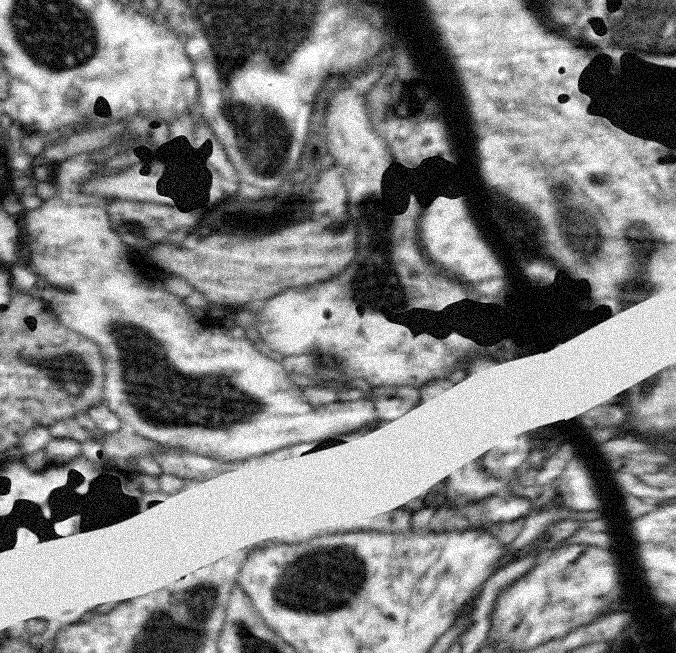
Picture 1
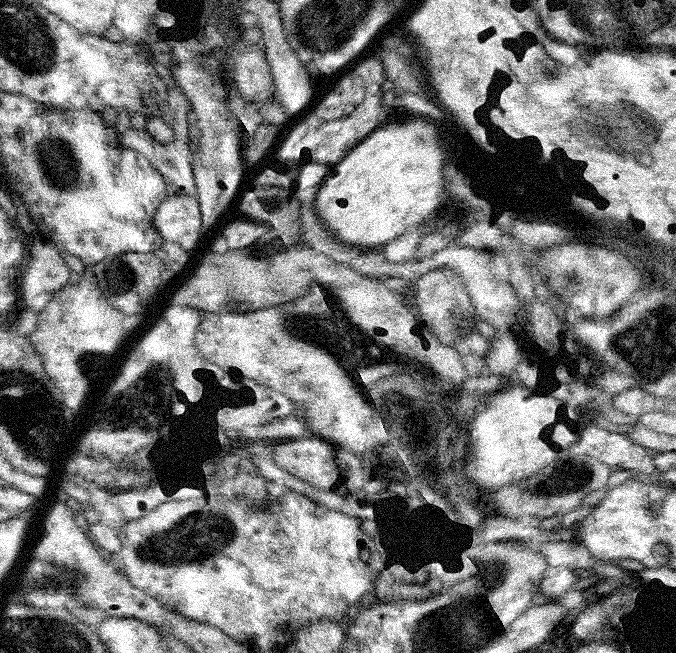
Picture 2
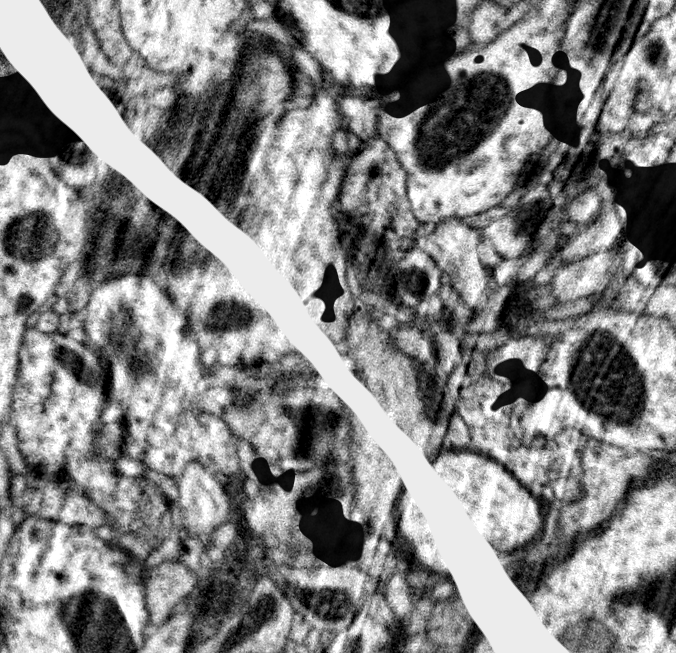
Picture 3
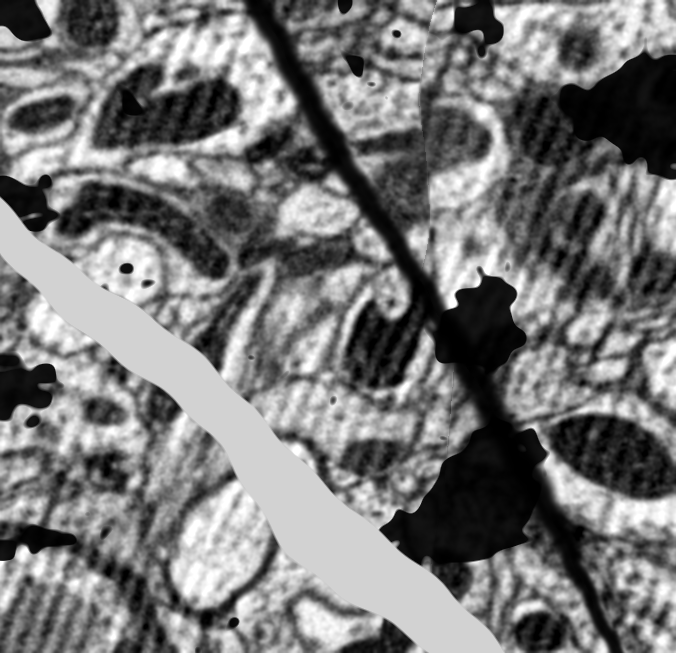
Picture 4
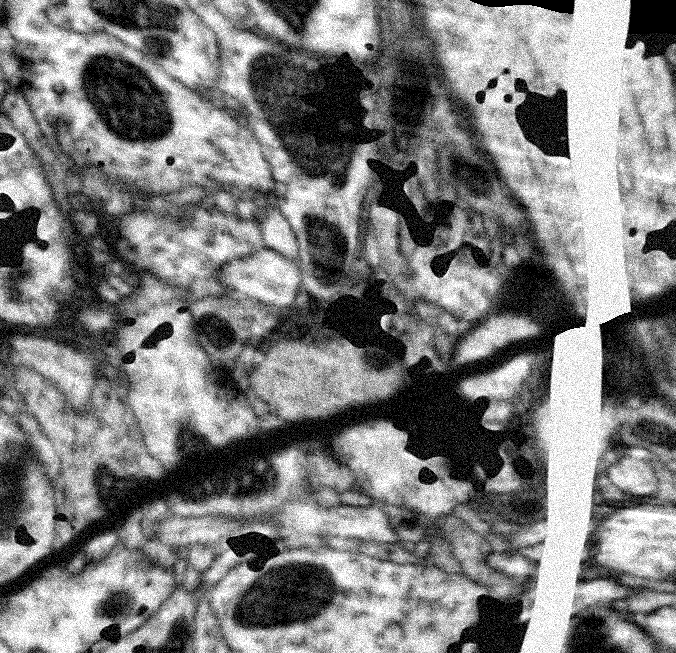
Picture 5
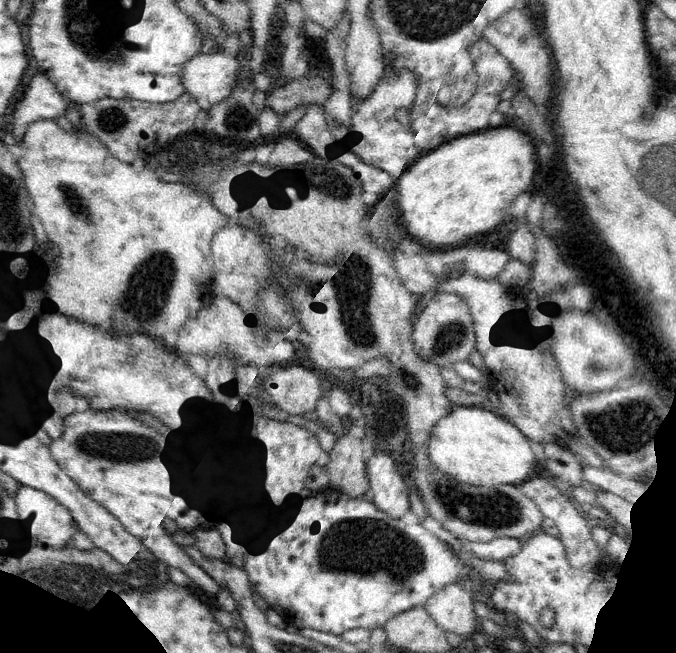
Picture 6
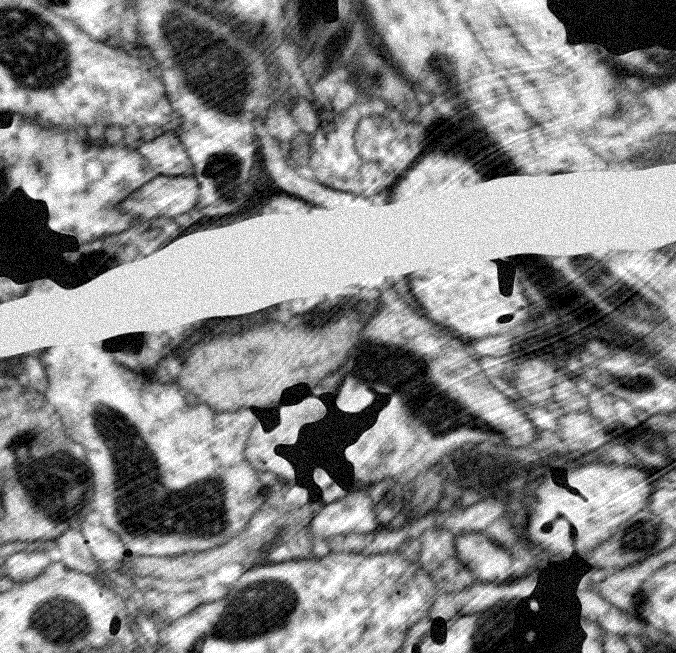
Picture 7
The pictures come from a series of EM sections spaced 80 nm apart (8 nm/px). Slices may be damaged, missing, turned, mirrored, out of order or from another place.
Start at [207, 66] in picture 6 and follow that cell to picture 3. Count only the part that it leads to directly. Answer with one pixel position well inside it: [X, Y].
[452, 245]

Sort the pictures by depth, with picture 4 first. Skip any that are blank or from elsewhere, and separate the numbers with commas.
4, 3, 6, 2, 7, 5, 1

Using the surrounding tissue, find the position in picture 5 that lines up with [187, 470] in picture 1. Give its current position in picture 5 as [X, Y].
[206, 554]

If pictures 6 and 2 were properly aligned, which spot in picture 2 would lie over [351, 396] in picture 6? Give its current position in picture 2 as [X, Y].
[391, 472]

